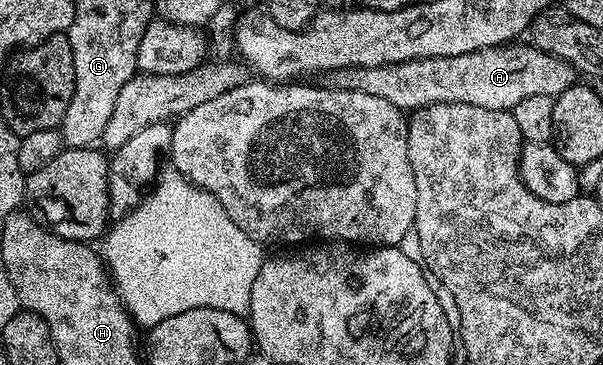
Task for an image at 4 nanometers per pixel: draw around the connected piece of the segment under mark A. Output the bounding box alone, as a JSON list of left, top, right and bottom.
[330,44,578,112]

